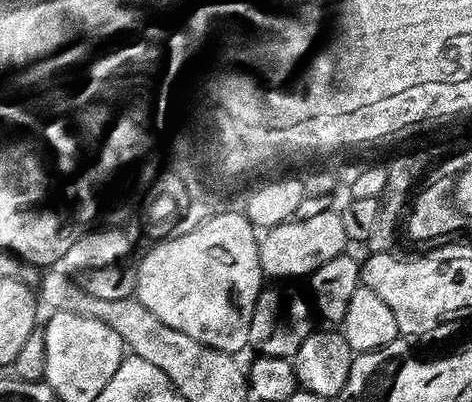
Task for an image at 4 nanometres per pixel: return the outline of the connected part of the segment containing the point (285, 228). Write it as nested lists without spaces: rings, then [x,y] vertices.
[[[327,209],[322,215],[313,215],[311,219],[290,220],[273,229],[267,230],[259,238],[260,266],[269,278],[304,277],[307,278],[315,269],[322,267],[326,259],[334,259],[345,252],[349,244],[346,227],[342,225],[340,213]]]

